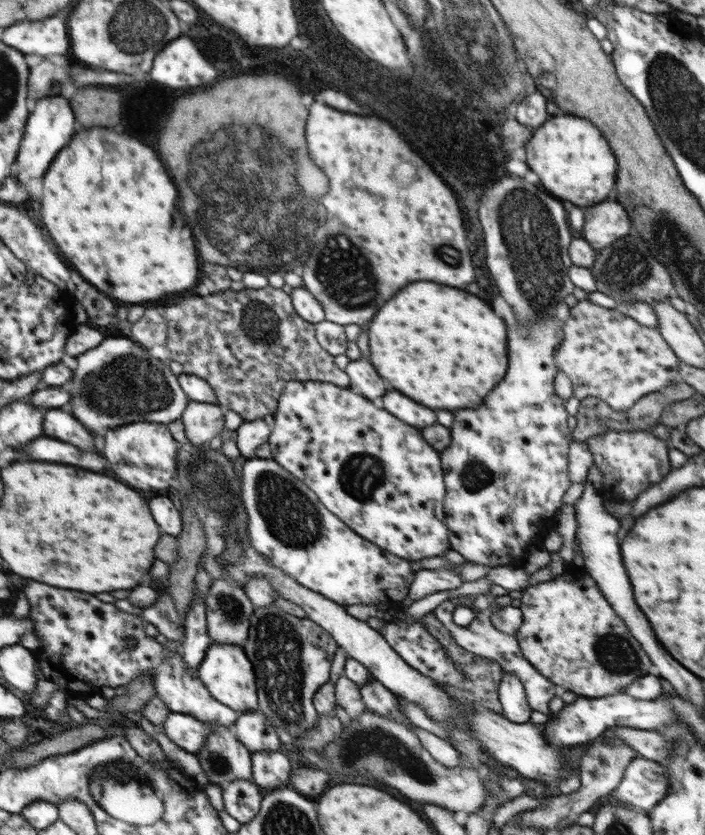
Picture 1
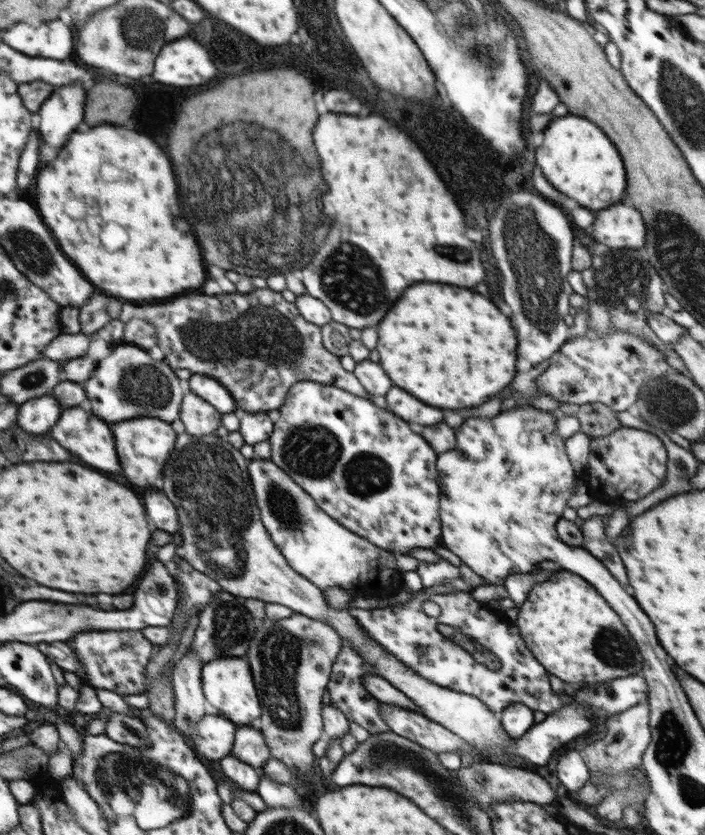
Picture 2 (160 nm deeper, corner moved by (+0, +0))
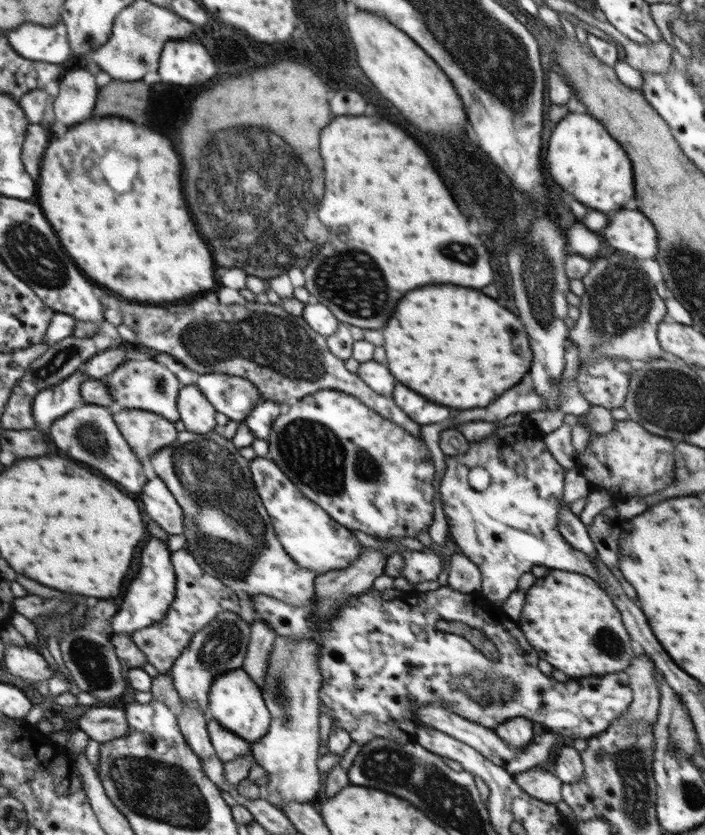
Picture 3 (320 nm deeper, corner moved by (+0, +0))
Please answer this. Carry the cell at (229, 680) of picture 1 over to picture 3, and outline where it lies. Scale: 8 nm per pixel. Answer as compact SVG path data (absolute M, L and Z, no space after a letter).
M236 668L219 674L213 680L208 696L209 717L218 720L230 732L252 743L260 740L268 732L271 723L270 711L263 699L261 688L244 672L244 669Z

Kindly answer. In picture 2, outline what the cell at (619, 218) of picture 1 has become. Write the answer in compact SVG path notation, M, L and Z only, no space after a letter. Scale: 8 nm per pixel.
M616 204L595 212L592 232L595 242L610 248L639 249L646 244L646 225L640 211Z

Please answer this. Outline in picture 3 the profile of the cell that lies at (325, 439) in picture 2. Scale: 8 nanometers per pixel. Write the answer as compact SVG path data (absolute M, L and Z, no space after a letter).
M321 389L320 391L306 396L296 403L290 405L286 410L286 414L281 414L276 417L272 423L272 430L267 438L269 449L267 459L272 460L281 472L300 489L300 492L307 496L312 502L321 506L337 523L345 526L350 531L361 530L374 536L376 538L382 537L383 539L396 539L398 537L415 537L421 530L428 530L432 524L432 517L434 512L434 473L435 467L430 455L430 449L426 446L422 438L416 438L408 434L403 428L394 424L391 420L380 416L371 408L354 396L349 396L347 393L334 391L331 389Z

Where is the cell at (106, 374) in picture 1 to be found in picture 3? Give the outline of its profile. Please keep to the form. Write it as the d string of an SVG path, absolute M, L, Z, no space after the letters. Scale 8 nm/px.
M154 359L126 360L120 367L105 378L104 384L114 400L114 409L133 408L163 416L170 422L178 422L180 415L177 409L177 399L182 384L169 369L160 366Z

